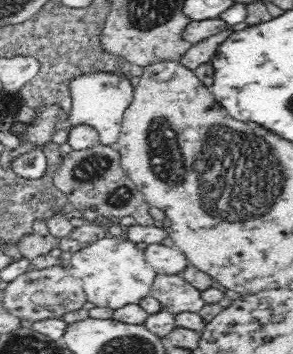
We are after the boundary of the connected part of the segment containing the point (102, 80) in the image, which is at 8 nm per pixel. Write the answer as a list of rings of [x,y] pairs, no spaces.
[[[92,72],[82,74],[70,82],[71,110],[67,119],[59,122],[57,130],[68,130],[70,127],[86,124],[94,127],[99,134],[99,144],[111,147],[121,135],[121,121],[133,98],[134,87],[126,76],[112,72]]]

